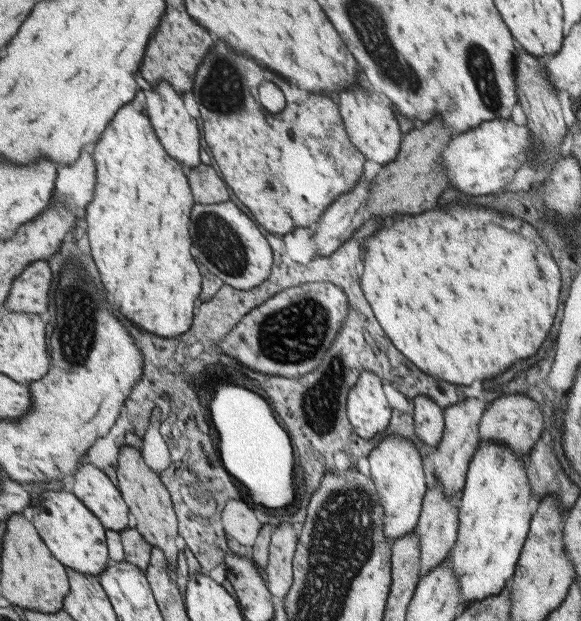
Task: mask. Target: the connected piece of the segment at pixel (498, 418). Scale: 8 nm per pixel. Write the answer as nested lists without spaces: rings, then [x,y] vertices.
[[[517,392],[514,394],[499,394],[491,396],[491,403],[483,411],[479,420],[478,435],[481,441],[495,441],[508,446],[521,460],[531,450],[539,438],[543,428],[539,404],[527,395]]]

